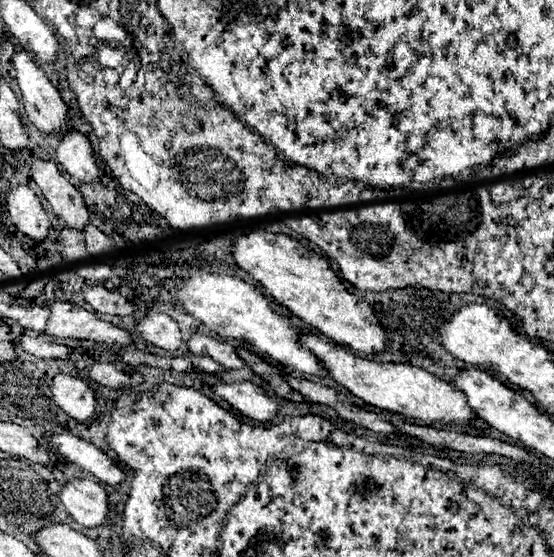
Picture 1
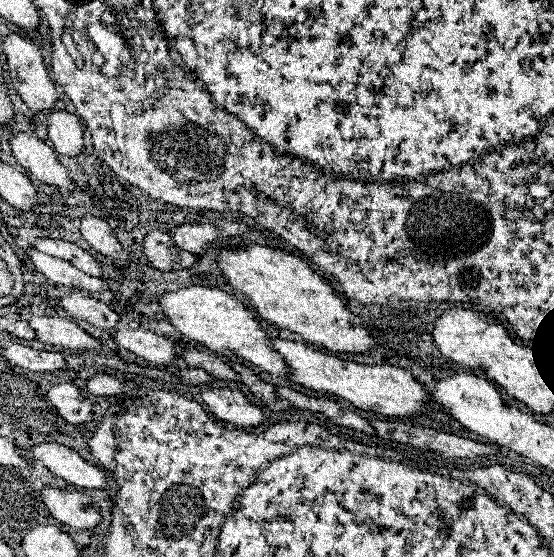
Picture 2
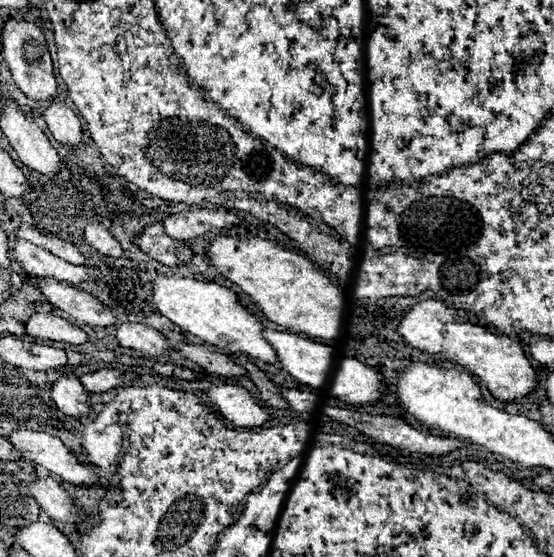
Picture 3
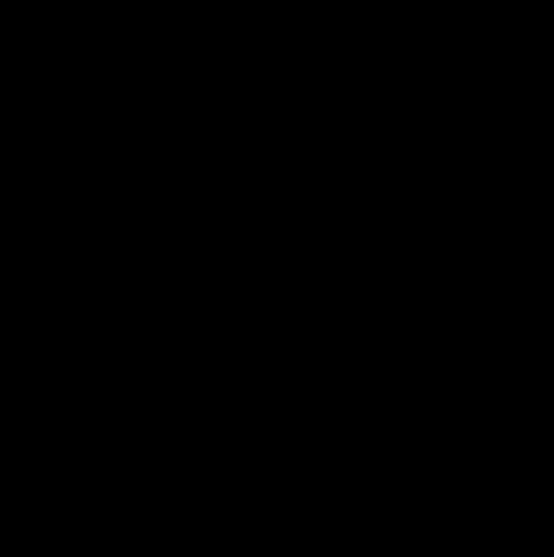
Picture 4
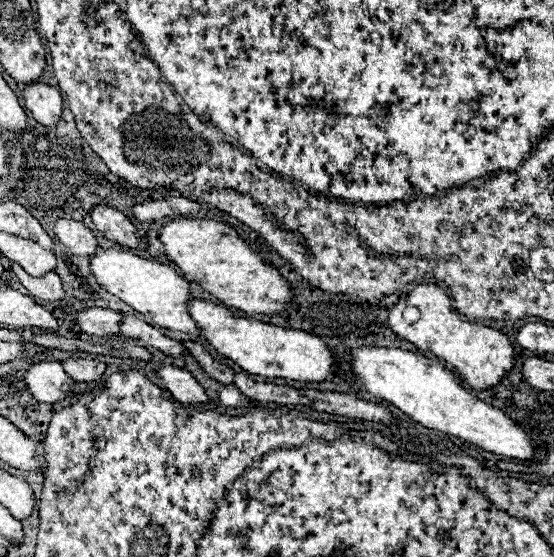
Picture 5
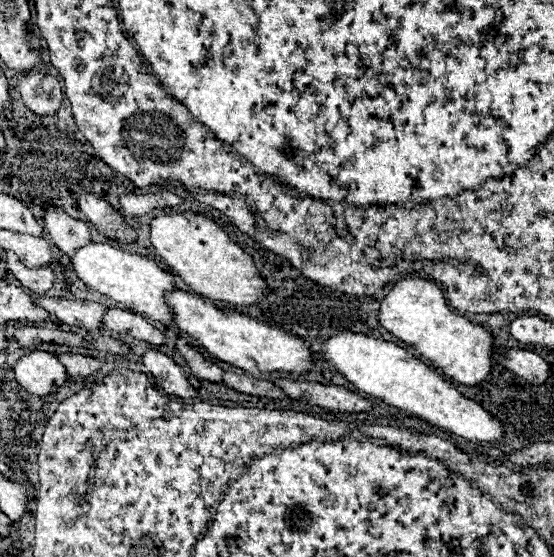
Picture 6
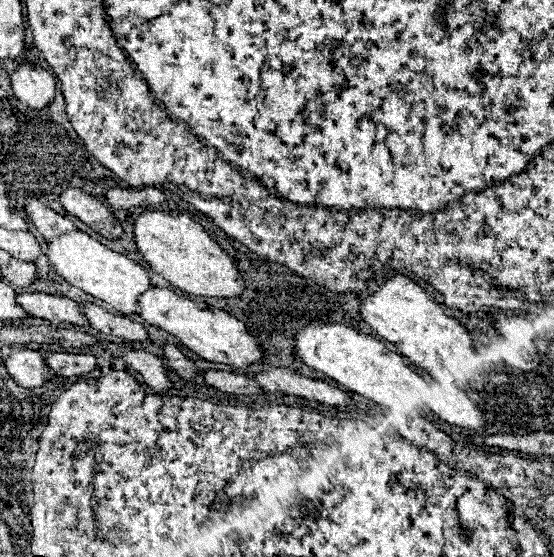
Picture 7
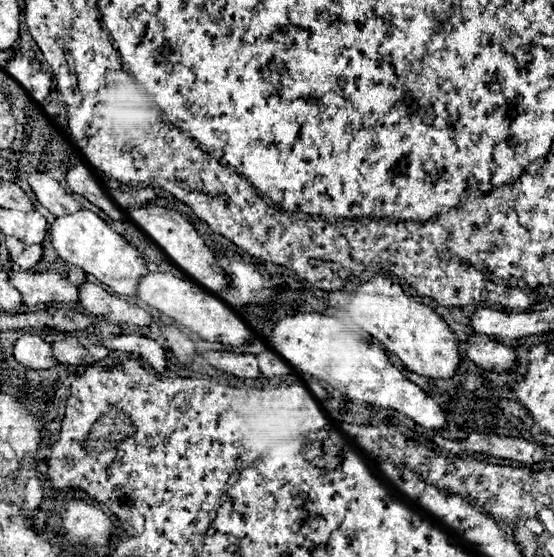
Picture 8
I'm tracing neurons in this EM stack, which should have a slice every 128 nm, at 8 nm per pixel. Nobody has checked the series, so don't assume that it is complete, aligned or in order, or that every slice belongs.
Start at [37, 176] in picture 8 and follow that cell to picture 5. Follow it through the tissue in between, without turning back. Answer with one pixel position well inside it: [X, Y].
[77, 238]

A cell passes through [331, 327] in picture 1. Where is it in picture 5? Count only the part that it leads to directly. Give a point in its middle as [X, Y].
[215, 257]

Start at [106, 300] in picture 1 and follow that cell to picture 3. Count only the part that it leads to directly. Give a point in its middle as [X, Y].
[81, 304]

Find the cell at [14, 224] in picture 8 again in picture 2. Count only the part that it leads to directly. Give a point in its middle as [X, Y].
[59, 271]

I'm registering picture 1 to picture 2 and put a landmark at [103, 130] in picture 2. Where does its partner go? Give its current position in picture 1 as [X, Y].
[106, 141]

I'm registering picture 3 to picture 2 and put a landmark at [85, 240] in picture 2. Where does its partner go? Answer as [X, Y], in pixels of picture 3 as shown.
[91, 241]

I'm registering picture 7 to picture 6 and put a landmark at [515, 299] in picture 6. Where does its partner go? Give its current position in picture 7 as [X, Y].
[510, 302]

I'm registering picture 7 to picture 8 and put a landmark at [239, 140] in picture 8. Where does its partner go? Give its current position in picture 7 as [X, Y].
[239, 138]

